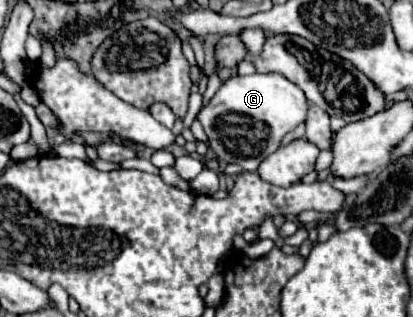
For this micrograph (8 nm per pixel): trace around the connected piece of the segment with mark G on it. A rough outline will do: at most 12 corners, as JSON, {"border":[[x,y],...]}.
{"border":[[282,74],[230,76],[198,112],[210,152],[256,172],[306,118]]}

